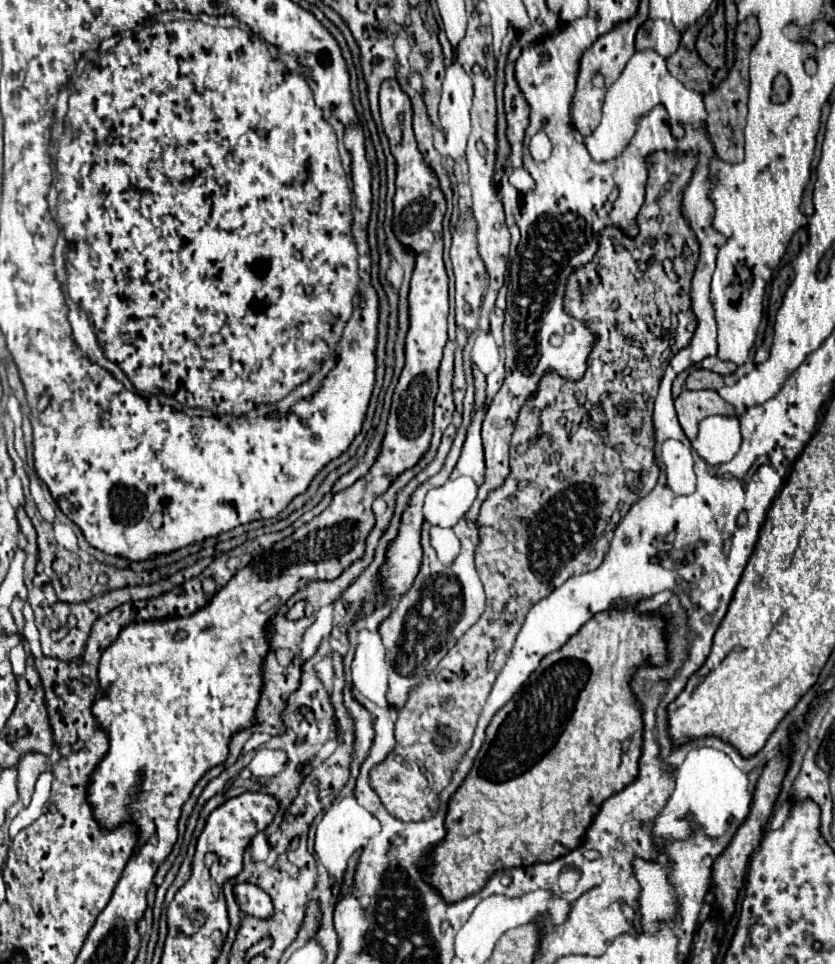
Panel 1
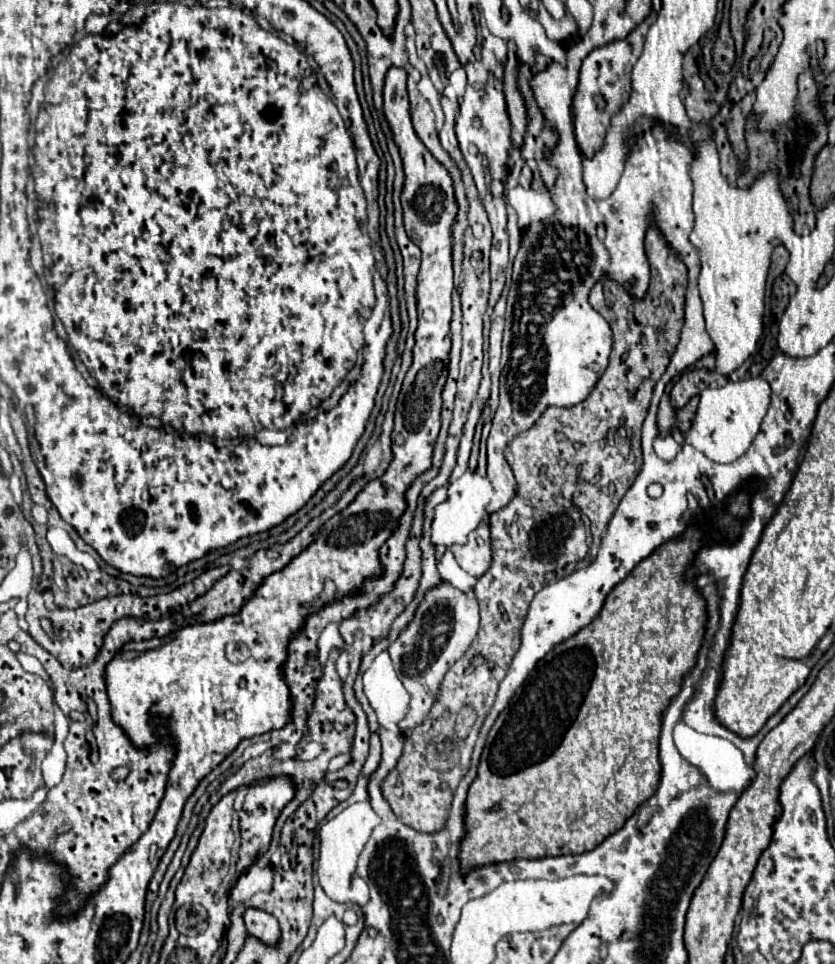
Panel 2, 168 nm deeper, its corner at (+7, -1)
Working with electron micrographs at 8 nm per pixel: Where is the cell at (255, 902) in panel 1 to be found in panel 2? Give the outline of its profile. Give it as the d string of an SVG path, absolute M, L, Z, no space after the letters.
M249 908L243 916L245 920L245 926L247 926L247 932L251 936L255 936L257 940L261 940L263 944L267 946L277 946L281 942L281 928L279 928L279 922L263 912L263 910L255 910L255 908Z

